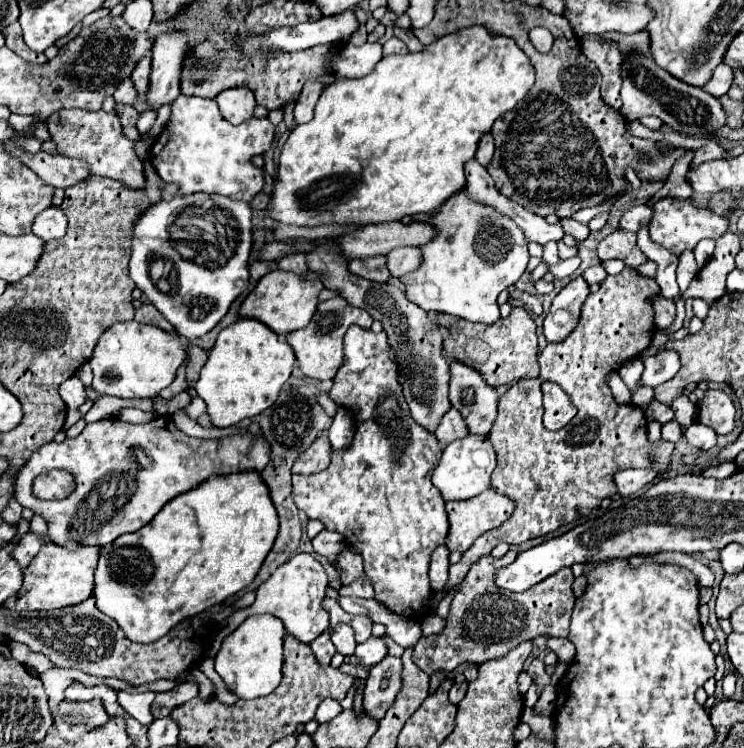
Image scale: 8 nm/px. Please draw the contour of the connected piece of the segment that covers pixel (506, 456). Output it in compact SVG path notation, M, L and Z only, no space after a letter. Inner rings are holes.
M625 268L617 276L607 276L601 282L601 288L595 294L589 294L587 300L583 302L577 328L563 342L547 344L547 348L539 354L539 378L519 380L499 398L495 426L491 426L491 432L489 432L489 440L497 454L497 466L491 474L491 488L511 498L515 502L515 510L507 522L479 536L473 542L473 546L463 554L463 558L457 564L449 566L449 580L441 592L431 594L431 598L427 600L427 614L433 614L437 604L443 598L443 592L451 592L455 586L459 586L461 580L467 576L469 566L481 556L489 554L499 542L521 544L531 538L549 534L557 530L561 524L587 518L595 508L599 508L603 498L609 498L617 492L613 474L619 470L625 470L625 468L649 468L655 472L665 470L675 446L663 440L657 444L649 444L647 420L645 420L643 410L639 406L619 406L613 400L611 390L607 386L607 376L611 372L617 372L623 364L641 356L645 348L649 348L653 332L655 332L653 308L651 308L651 294L655 292L659 292L657 282L653 278L641 276L635 268ZM546 381L557 382L571 396L571 400L577 402L577 408L579 408L579 414L559 432L547 430L541 422L543 418L541 384ZM651 454L655 456L655 462L649 460Z

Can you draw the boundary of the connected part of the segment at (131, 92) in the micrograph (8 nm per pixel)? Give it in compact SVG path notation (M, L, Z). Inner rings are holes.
M123 80L123 84L119 84L119 88L117 88L117 92L115 92L113 98L115 98L115 102L133 104L135 96L137 96L137 92L135 92L135 88L131 86L131 82L129 82L129 80Z

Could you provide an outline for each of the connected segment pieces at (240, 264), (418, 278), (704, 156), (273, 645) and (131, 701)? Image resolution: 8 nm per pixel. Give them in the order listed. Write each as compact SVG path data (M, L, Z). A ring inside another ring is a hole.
M207 194L161 200L159 204L147 208L133 226L131 248L131 280L175 328L177 336L193 340L207 334L227 314L231 302L249 284L247 260L251 252L251 208L247 202L235 202L231 198Z
M465 190L455 192L427 222L437 234L421 246L419 268L401 276L407 298L425 312L443 312L481 324L499 320L499 292L513 286L529 262L523 232L509 216L473 202Z
M709 142L707 146L703 146L703 148L699 148L695 152L695 158L693 158L693 166L691 168L697 168L699 162L707 162L707 160L721 158L721 154L723 154L723 148L717 142Z
M271 614L249 616L235 632L231 632L221 650L215 656L215 672L223 678L227 690L237 694L237 698L253 700L267 696L281 682L281 666L283 666L283 638L285 626L279 618Z
M116 690L117 702L121 704L121 708L133 716L137 722L149 726L153 720L151 716L147 716L147 710L155 698L155 692L141 692L141 694L127 694L125 691Z

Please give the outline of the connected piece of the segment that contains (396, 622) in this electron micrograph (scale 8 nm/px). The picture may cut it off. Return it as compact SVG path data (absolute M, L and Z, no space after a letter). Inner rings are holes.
M341 596L339 604L341 604L341 608L345 608L345 612L367 614L373 622L383 624L387 636L403 648L413 646L421 636L421 626L415 620L407 620L399 614L393 614L391 610L377 604L375 600L363 600L363 598L355 598L355 596L343 598Z

